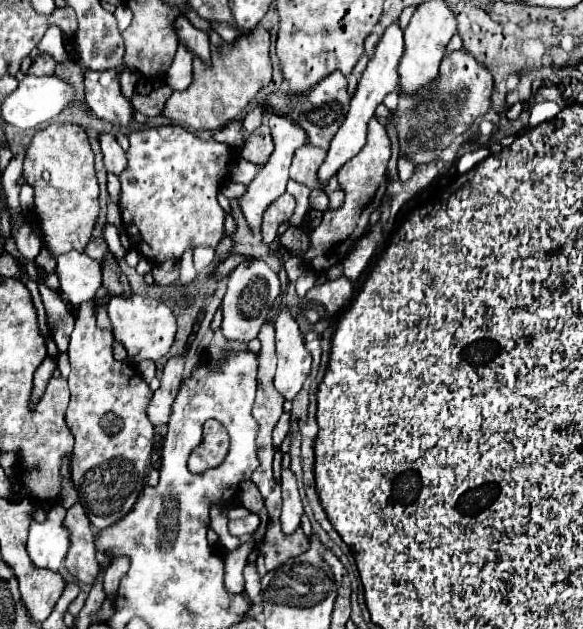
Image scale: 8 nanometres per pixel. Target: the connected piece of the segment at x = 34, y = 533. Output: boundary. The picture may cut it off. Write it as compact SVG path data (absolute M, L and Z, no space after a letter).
M56 504L48 512L48 518L42 524L32 520L28 542L26 542L26 550L32 566L56 572L64 562L70 544L70 534L62 526L64 516L66 510L60 504Z

